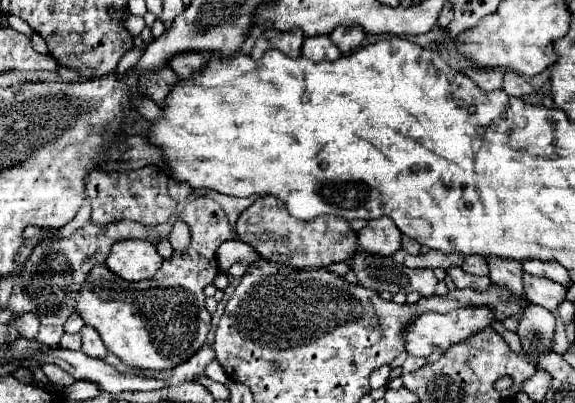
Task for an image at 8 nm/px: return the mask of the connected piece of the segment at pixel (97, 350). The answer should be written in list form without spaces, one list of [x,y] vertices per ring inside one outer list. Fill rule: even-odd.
[[[83,326],[81,336],[83,336],[83,346],[81,346],[81,350],[83,350],[85,354],[89,354],[89,356],[93,356],[93,358],[103,358],[101,354],[107,354],[105,344],[101,342],[99,334],[97,334],[91,326]]]

